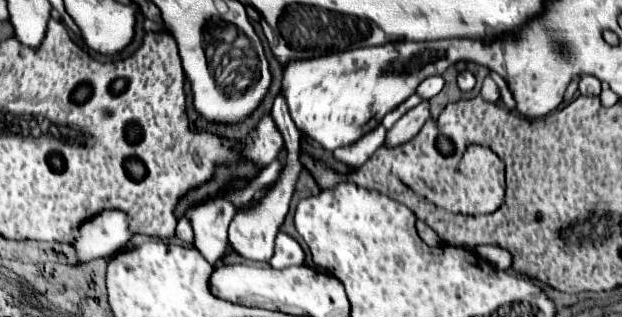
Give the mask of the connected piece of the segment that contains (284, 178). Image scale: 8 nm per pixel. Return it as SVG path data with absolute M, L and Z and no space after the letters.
M278 93L276 101L274 101L274 107L272 107L272 117L286 141L286 165L278 177L278 181L274 181L266 195L248 211L238 211L230 223L230 231L228 231L228 241L232 243L234 251L240 253L242 257L246 259L252 259L252 261L268 261L272 257L272 251L274 251L274 241L276 241L276 233L280 233L282 225L284 225L284 219L288 215L288 209L290 209L290 199L292 199L292 193L294 193L294 187L296 187L296 181L298 181L298 175L302 171L302 163L300 163L300 133L286 109L286 101L282 97L282 93Z

